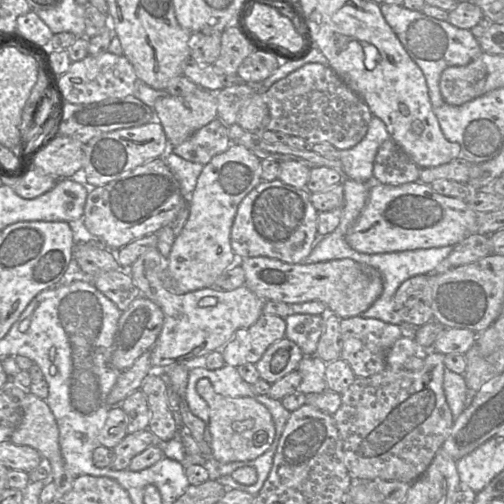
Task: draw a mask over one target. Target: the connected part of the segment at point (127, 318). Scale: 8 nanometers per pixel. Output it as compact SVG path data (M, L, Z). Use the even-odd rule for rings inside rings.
M140 295L122 312L111 350L110 364L120 372L128 369L156 343L162 330L161 308Z

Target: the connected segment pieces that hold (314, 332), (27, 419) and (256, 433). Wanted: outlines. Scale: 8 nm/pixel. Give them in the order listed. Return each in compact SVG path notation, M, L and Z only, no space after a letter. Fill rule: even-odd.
M292 314L285 318L285 337L299 346L304 356L316 355L325 330L326 315Z
M28 392L24 399L24 414L20 425L12 434L10 441L16 445L25 445L36 449L52 468L53 483L56 487L56 498L62 497L72 489L74 480L77 476L71 473L63 459L60 443L59 429L56 419L49 408L46 400Z
M207 378L198 381L196 389L209 409L209 433L213 457L220 463L258 458L271 446L275 425L269 410L252 397L225 397L215 392Z

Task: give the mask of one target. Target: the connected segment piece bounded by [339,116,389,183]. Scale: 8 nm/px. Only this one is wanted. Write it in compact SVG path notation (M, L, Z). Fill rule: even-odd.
M373 116L365 137L353 148L339 150L343 176L362 183L373 183L374 160L380 145L389 139L384 122Z

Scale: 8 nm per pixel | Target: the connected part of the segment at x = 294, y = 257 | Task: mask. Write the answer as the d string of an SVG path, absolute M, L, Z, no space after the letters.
M279 179L262 181L240 202L231 229L231 247L237 259L269 257L299 264L311 253L319 239L317 210L306 188L296 188Z

